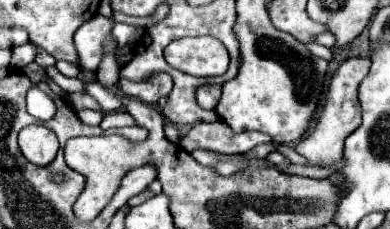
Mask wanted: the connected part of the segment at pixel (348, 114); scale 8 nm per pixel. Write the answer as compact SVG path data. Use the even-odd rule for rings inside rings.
M350 58L332 76L326 104L320 110L320 118L314 132L308 134L306 140L298 142L298 146L294 148L298 154L306 156L314 166L330 166L334 164L334 160L342 158L344 140L348 138L348 134L352 134L352 130L360 126L362 114L360 114L360 102L358 102L358 86L366 78L368 70L370 70L370 58Z

